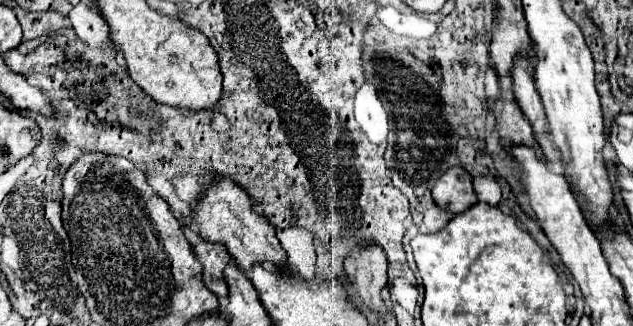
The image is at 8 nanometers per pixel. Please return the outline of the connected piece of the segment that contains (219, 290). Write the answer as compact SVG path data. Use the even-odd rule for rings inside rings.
M202 240L200 244L192 246L192 252L196 260L204 266L202 282L208 290L212 290L216 296L228 296L228 286L224 280L224 268L230 262L230 254L224 248L224 244L214 244Z

